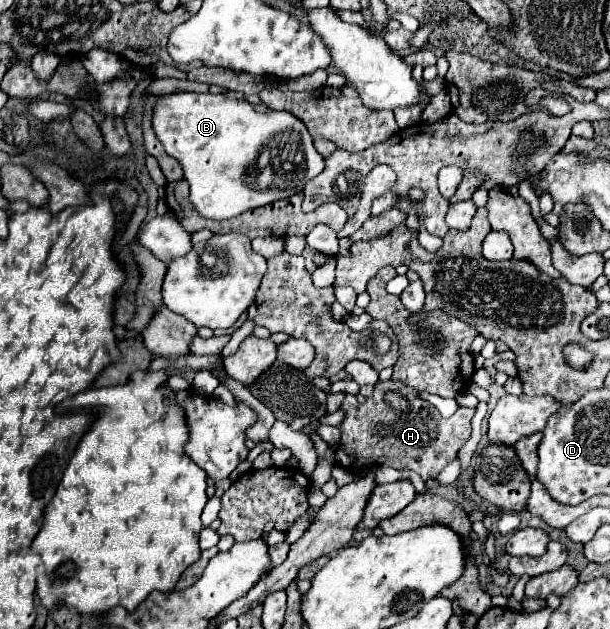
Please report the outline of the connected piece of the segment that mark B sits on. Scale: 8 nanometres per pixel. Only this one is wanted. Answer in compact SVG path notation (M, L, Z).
M173 92L157 98L151 120L153 132L165 152L183 166L185 180L191 188L191 202L197 206L201 216L209 220L235 218L247 210L299 194L305 182L321 174L325 168L323 156L315 150L305 124L293 114L271 110L265 104L251 104L223 94Z

